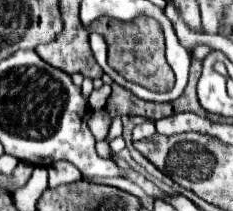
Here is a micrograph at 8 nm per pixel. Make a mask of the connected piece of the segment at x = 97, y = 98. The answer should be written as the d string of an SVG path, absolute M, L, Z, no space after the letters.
M103 85L101 89L93 89L93 93L89 95L89 105L91 109L103 109L107 99L111 95L111 85Z

